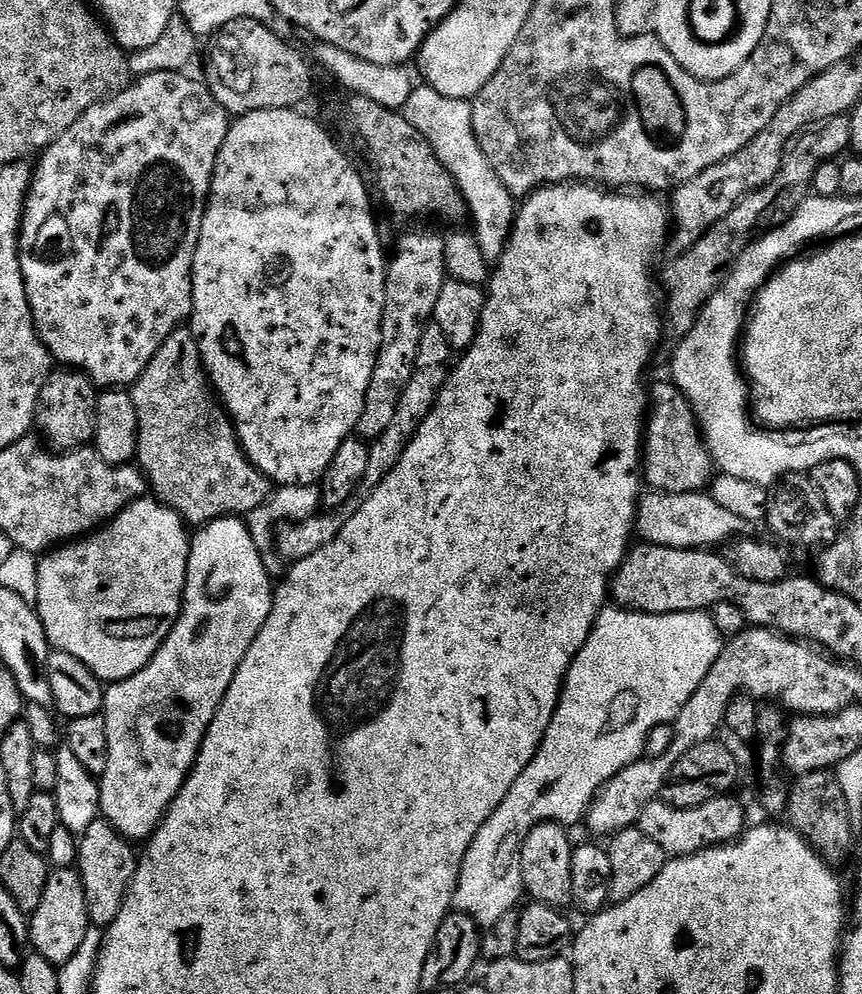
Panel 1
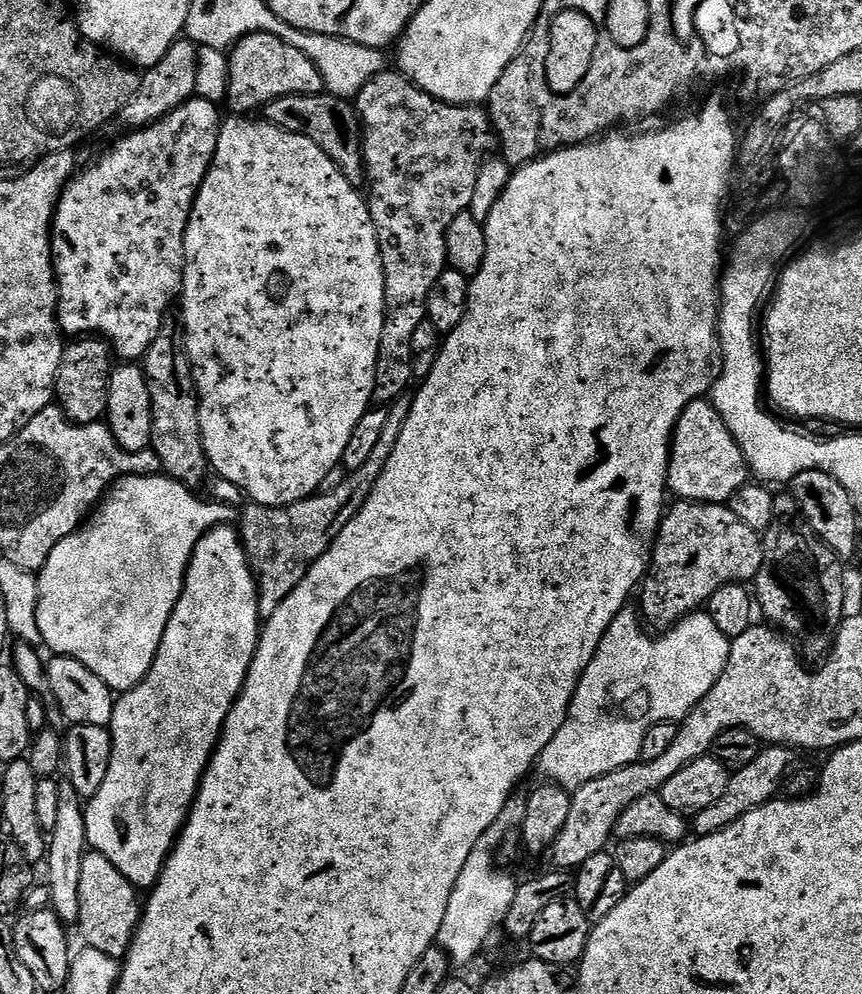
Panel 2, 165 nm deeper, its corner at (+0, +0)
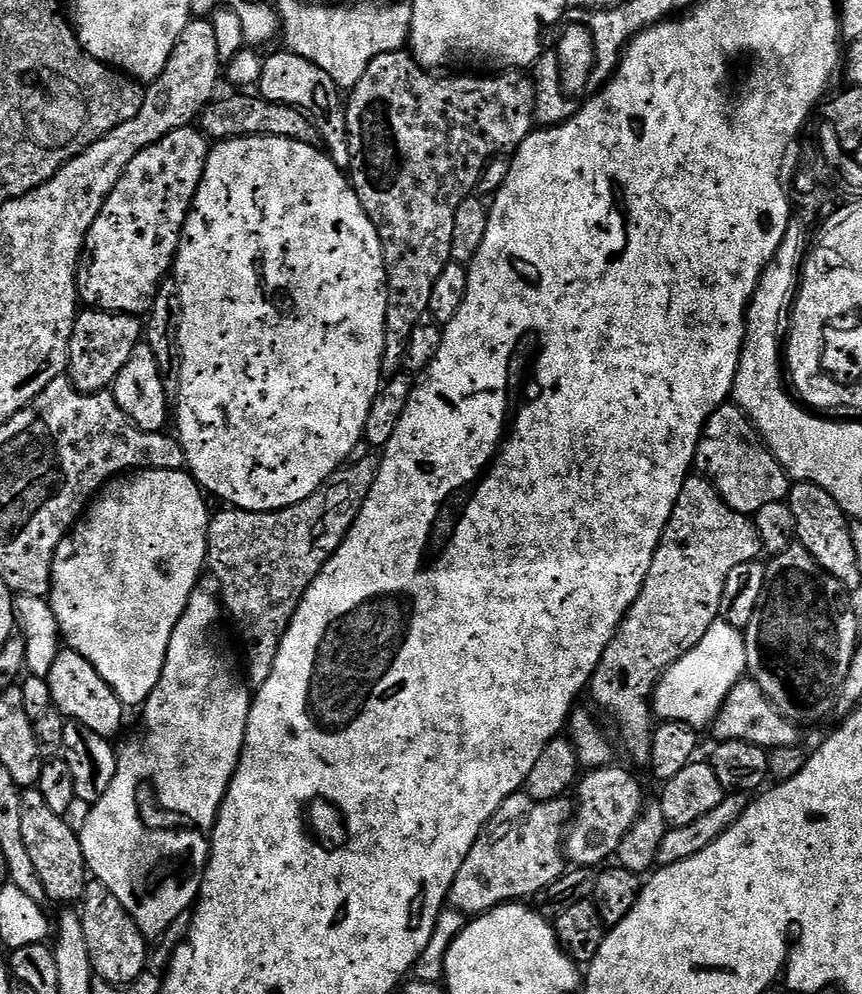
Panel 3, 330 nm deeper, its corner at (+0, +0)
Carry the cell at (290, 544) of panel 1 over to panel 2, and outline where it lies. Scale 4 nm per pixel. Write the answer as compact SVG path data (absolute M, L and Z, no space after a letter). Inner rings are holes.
M411 395L398 397L388 408L386 430L382 430L382 438L378 438L378 446L370 453L370 462L362 466L362 470L348 473L346 482L333 490L331 494L307 496L305 500L294 502L281 508L267 508L261 504L249 503L248 509L240 516L238 531L240 540L248 555L252 573L256 576L256 585L260 595L260 615L272 616L286 598L306 578L306 574L330 550L330 546L346 530L348 523L366 506L366 498L374 490L378 478L382 478L382 470L386 470L386 462L390 462L390 454L394 454L394 442L398 442L398 434L402 434L402 426L410 414Z

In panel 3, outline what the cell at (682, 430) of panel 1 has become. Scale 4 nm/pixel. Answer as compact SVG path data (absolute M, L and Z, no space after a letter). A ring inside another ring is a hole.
M725 402L714 410L714 414L710 414L696 447L694 468L699 475L706 477L716 487L726 506L730 506L743 516L755 517L756 512L762 510L762 506L779 500L787 501L790 487L788 473L780 465L778 458L774 458L774 454L768 449L760 433L752 427L752 421L749 420L748 415L735 402Z

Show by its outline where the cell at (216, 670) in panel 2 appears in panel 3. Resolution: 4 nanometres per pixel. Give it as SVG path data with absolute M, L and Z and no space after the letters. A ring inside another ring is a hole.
M198 586L190 594L186 610L182 610L182 618L178 618L178 622L174 626L174 634L170 634L170 646L166 650L166 662L162 666L158 686L154 686L154 690L141 707L142 726L122 746L119 745L114 781L106 790L106 794L99 799L99 802L91 805L88 810L89 814L83 826L80 826L79 829L83 857L87 860L91 877L106 886L118 898L118 902L121 902L127 913L134 918L135 924L146 938L153 938L152 936L163 937L170 924L180 914L189 911L197 899L201 882L204 880L204 867L208 864L208 851L212 849L212 827L216 825L216 816L220 812L224 795L230 786L232 775L236 773L236 767L244 749L246 722L250 718L250 710L252 709L253 693L250 688L248 692L249 681L246 679L241 665L240 668L236 665L236 656L232 653L227 638L224 637L223 626L220 625L222 601L215 587L204 587Z

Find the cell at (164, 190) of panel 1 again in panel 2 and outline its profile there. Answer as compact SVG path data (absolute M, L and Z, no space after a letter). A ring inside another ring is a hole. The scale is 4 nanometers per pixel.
M193 98L186 101L178 110L148 124L144 128L129 131L113 148L108 148L89 168L81 167L68 181L56 207L56 217L52 219L52 265L56 271L56 283L60 290L60 330L68 338L94 336L107 340L112 351L121 361L140 362L148 355L150 346L160 336L169 319L168 307L181 299L184 291L184 239L186 226L190 222L196 195L200 193L202 182L208 177L212 159L218 146L222 119L221 109L208 100Z

